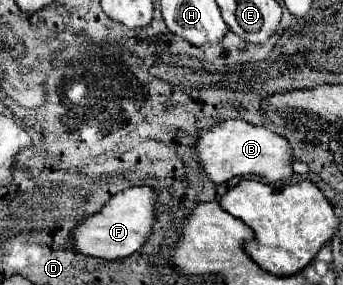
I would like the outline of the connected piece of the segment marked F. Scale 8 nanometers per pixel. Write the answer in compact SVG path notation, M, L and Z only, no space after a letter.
M131 187L123 193L117 193L111 197L111 201L91 219L85 219L83 225L79 225L73 231L73 247L85 255L103 257L109 261L123 259L139 251L145 241L153 233L155 225L155 213L157 213L159 193L153 187Z

